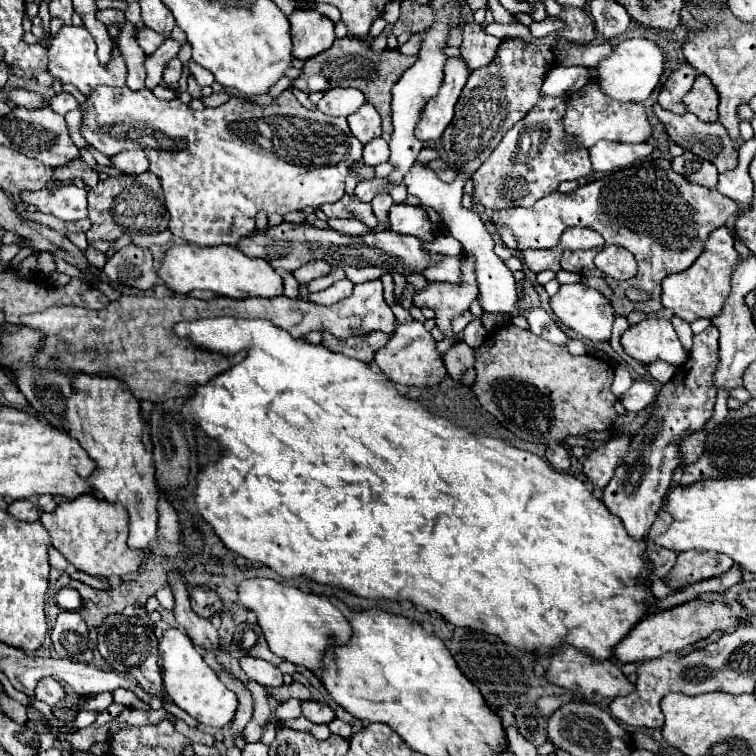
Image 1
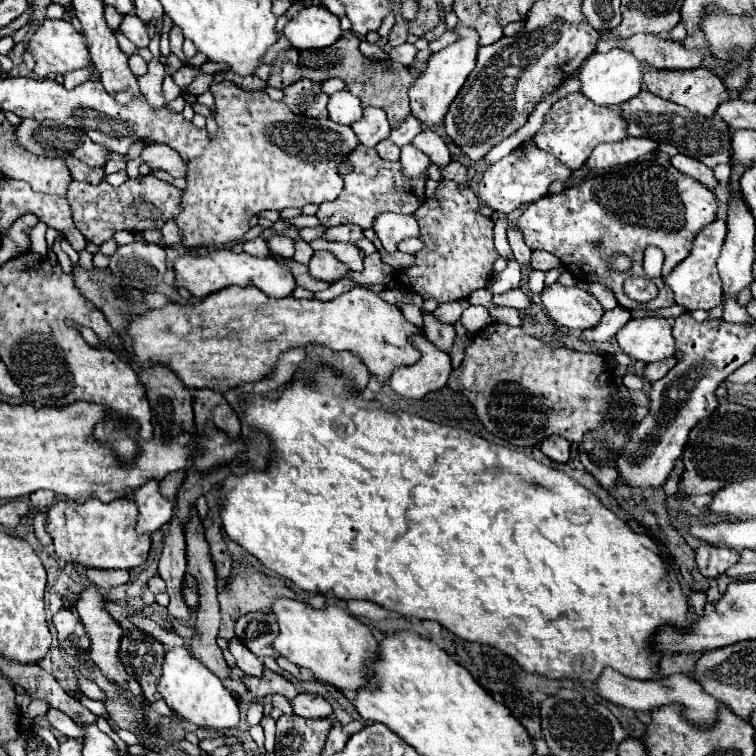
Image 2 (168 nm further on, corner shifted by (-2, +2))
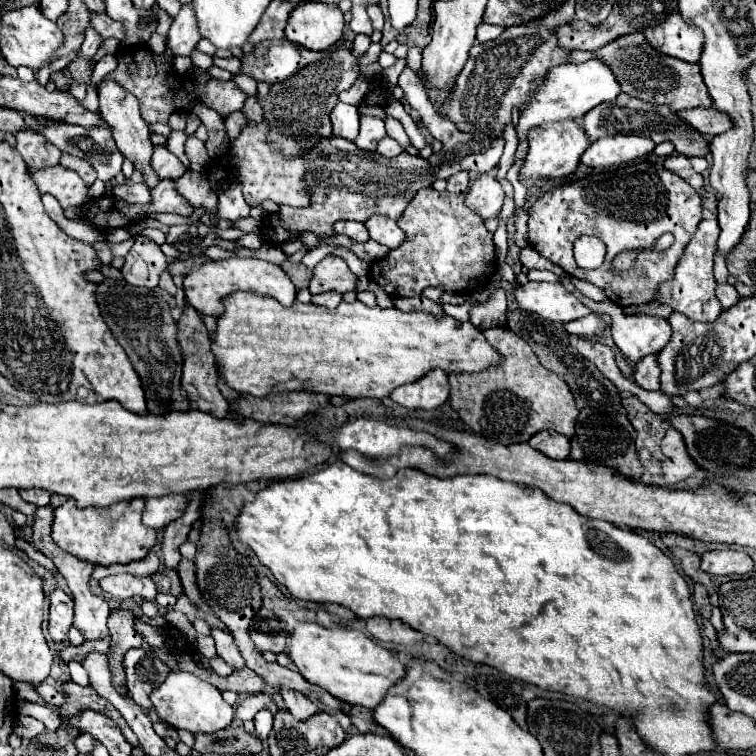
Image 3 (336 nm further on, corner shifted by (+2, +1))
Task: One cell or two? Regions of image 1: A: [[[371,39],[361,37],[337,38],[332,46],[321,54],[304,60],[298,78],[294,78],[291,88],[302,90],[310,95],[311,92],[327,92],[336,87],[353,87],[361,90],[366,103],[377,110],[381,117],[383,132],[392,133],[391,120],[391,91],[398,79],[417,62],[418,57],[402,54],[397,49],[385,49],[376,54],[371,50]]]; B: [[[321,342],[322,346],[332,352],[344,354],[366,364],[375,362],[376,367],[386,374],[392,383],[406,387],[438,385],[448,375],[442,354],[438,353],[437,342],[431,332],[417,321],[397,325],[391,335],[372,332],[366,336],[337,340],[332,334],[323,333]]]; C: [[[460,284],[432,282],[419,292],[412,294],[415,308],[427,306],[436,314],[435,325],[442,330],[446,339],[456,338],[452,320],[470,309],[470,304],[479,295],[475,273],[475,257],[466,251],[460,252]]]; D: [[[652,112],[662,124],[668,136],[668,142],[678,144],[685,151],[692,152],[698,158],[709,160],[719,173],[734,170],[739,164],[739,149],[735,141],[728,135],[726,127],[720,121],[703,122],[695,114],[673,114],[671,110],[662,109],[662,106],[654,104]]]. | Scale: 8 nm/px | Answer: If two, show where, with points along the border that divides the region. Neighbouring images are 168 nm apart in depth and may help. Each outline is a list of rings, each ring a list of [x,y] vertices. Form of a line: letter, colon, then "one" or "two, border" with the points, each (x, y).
A: one
B: two, border (391, 335), (385, 344), (374, 354), (374, 361)
C: one
D: one

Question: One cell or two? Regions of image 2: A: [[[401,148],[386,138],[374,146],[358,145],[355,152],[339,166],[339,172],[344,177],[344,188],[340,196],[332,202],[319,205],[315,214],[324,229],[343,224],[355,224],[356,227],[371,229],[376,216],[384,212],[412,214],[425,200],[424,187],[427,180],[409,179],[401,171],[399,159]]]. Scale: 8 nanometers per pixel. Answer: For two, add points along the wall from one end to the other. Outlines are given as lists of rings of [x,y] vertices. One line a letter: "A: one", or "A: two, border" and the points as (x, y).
A: two, border (375, 148), (375, 151), (384, 160), (398, 161)

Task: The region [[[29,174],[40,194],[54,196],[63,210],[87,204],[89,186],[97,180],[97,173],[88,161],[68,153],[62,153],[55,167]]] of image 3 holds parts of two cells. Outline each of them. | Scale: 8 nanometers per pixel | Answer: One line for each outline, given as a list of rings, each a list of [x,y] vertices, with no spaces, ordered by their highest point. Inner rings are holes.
[[[62,153],[59,164],[65,167],[65,169],[71,169],[71,171],[76,172],[86,185],[91,186],[97,180],[96,171],[85,159],[79,159],[79,157],[73,157],[68,153]]]
[[[58,164],[55,167],[29,172],[40,194],[50,194],[58,200],[63,210],[85,205],[89,201],[89,185],[71,171]]]

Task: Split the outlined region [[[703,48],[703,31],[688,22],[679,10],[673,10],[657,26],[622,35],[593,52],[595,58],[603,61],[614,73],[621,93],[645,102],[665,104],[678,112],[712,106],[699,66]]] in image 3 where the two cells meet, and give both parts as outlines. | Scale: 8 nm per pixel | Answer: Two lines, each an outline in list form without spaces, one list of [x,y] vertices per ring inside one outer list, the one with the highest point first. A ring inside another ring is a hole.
[[[673,10],[664,21],[644,32],[648,44],[656,51],[686,63],[699,64],[704,48],[703,31],[688,22],[679,10]]]
[[[635,31],[609,41],[594,52],[595,58],[610,68],[621,87],[621,93],[645,102],[665,104],[678,112],[696,107],[711,108],[712,99],[702,80],[699,64],[686,63],[656,51],[645,37],[645,32]]]

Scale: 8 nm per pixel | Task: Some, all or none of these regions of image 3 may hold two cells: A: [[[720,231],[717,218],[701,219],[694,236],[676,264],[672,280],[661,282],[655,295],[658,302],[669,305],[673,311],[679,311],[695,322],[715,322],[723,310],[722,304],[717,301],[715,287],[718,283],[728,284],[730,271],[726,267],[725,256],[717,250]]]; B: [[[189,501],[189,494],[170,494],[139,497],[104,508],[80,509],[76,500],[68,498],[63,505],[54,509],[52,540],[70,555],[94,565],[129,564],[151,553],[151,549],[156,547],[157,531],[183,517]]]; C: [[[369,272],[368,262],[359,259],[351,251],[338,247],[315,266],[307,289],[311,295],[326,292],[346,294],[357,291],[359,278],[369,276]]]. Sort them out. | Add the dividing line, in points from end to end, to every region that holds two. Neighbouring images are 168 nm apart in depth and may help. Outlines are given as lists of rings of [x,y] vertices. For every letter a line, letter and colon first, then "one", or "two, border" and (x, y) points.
A: two, border (716, 248), (713, 252), (713, 278), (717, 283)
B: two, border (145, 498), (140, 520), (144, 525), (157, 530)
C: two, border (330, 255), (339, 256), (359, 277)

